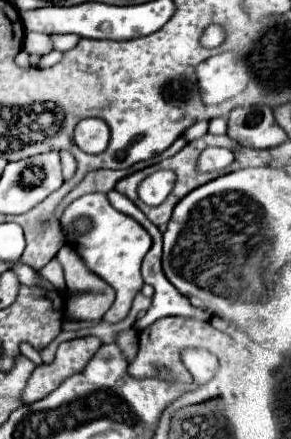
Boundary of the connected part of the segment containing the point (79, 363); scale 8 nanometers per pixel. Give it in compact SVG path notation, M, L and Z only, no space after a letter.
M97 337L73 339L67 343L61 343L53 363L43 363L31 373L27 385L21 393L21 401L35 403L35 401L47 397L69 375L81 373L99 347L101 347L101 341Z

